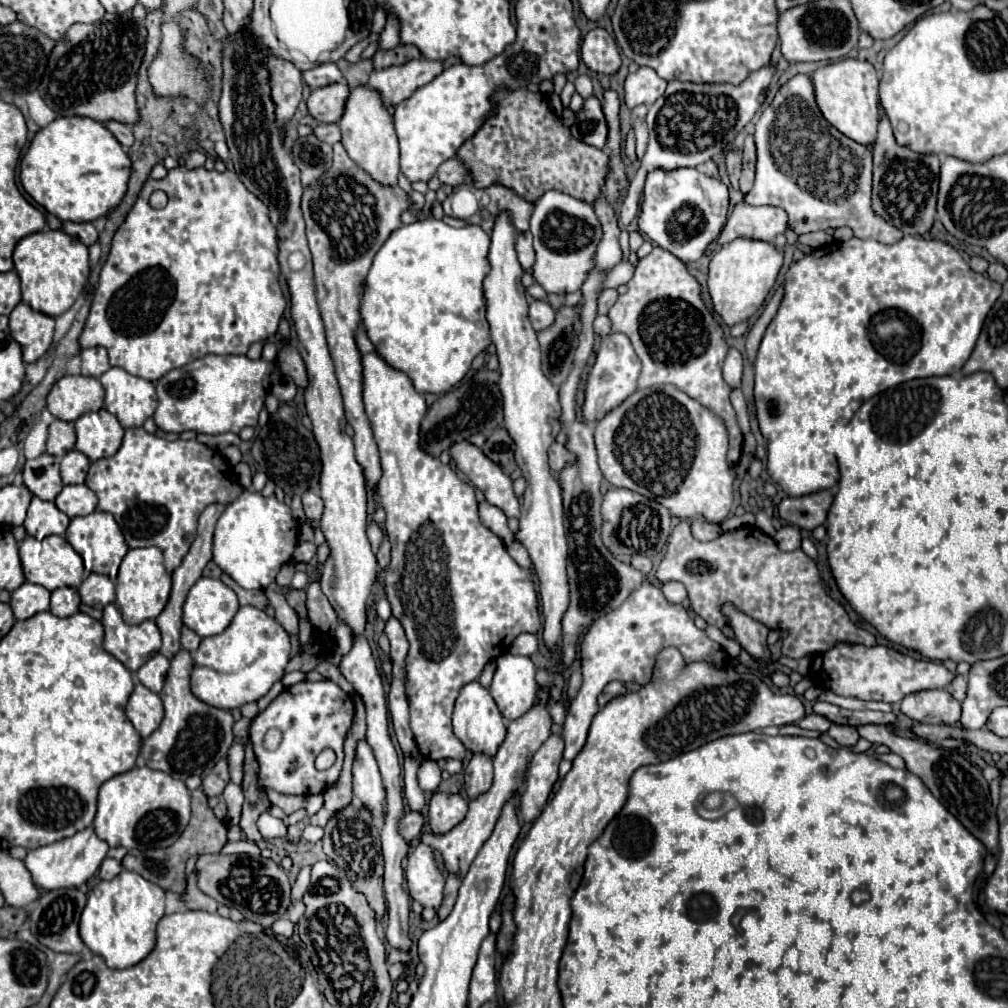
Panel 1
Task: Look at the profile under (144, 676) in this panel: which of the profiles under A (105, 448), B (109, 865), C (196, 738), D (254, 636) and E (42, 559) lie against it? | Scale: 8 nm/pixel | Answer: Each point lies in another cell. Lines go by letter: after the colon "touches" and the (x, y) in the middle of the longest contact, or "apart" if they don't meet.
A: apart
B: apart
C: touches (165, 677)
D: apart
E: apart

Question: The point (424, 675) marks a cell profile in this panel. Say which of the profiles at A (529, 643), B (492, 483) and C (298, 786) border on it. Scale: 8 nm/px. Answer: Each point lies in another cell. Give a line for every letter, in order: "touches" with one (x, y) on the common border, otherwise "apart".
A: touches (518, 635)
B: touches (470, 483)
C: apart

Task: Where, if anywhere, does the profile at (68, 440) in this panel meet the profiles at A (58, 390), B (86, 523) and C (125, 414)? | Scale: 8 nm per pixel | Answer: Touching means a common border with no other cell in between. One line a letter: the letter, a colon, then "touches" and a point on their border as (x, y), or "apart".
A: touches (64, 420)
B: apart
C: apart

